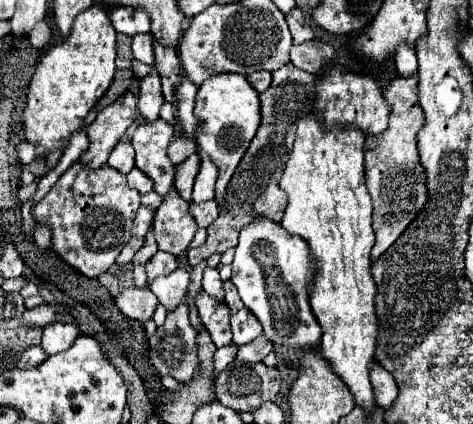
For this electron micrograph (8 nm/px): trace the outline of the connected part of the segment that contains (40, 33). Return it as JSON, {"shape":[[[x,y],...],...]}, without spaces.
{"shape":[[[42,21],[42,23],[36,25],[36,29],[34,29],[34,31],[27,37],[30,39],[32,47],[36,47],[36,49],[44,49],[46,43],[50,41],[50,37],[52,37],[52,29],[50,29],[50,25],[48,25],[46,21]]]}

